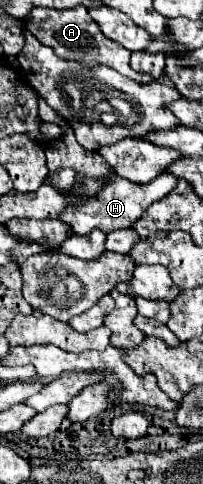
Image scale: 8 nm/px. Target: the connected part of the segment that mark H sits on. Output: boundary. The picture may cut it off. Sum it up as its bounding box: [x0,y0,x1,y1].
[59,173,177,235]

